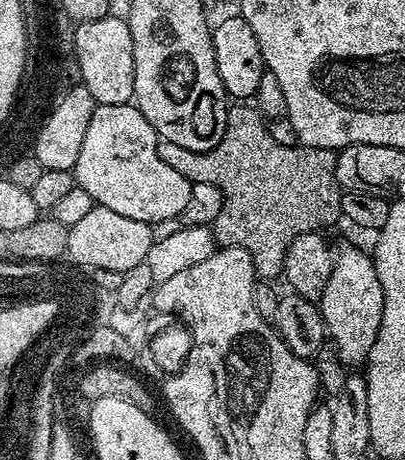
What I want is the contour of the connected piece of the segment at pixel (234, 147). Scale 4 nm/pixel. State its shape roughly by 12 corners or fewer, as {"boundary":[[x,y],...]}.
{"boundary":[[253,105],[216,148],[160,160],[222,193],[219,247],[259,279],[342,218],[335,151],[282,147]]}

